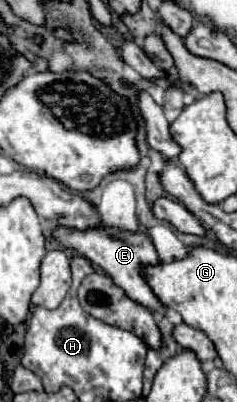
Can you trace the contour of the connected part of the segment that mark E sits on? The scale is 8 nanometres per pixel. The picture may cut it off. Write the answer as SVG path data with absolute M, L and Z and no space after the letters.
M60 227L60 229L54 231L54 237L62 247L74 249L80 255L84 255L88 261L92 261L94 265L102 267L112 277L112 281L126 291L126 295L130 299L138 301L140 305L144 305L152 313L166 315L164 305L158 301L158 297L152 293L148 283L144 281L142 269L146 265L158 265L160 263L160 259L156 257L156 249L154 249L152 241L144 233L126 233L126 231L116 229L116 227L110 227L110 229L86 229L86 231L74 231L74 229Z

